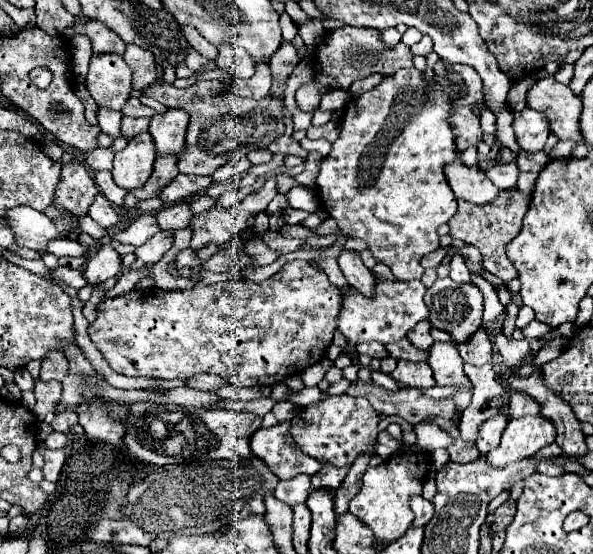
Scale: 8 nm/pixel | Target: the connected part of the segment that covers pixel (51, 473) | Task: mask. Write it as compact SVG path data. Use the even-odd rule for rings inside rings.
M45 449L43 457L45 457L43 475L45 475L47 481L55 483L55 481L59 479L61 467L63 467L63 463L65 463L65 453L63 453L63 449Z

